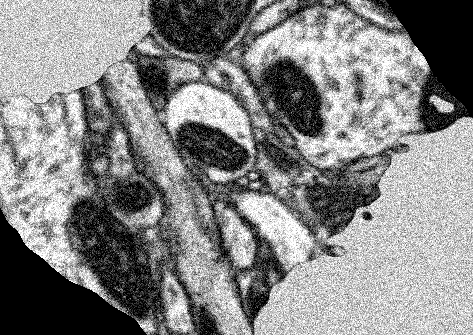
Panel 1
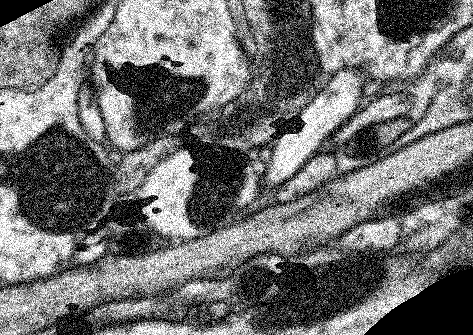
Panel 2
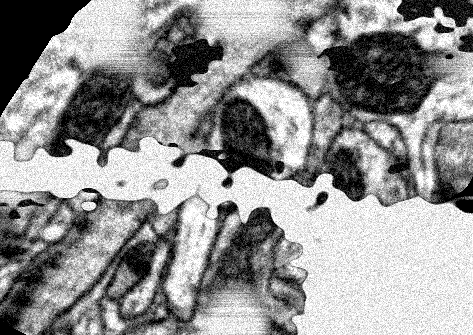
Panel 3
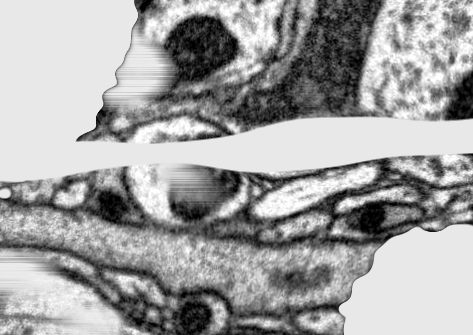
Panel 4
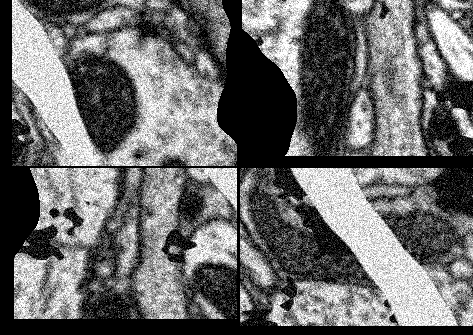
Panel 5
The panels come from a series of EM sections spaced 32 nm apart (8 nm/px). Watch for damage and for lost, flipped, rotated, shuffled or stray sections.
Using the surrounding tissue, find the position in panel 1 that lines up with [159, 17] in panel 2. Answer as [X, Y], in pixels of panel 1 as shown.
[378, 77]

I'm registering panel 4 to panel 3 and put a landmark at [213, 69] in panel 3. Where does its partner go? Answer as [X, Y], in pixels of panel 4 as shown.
[164, 258]

